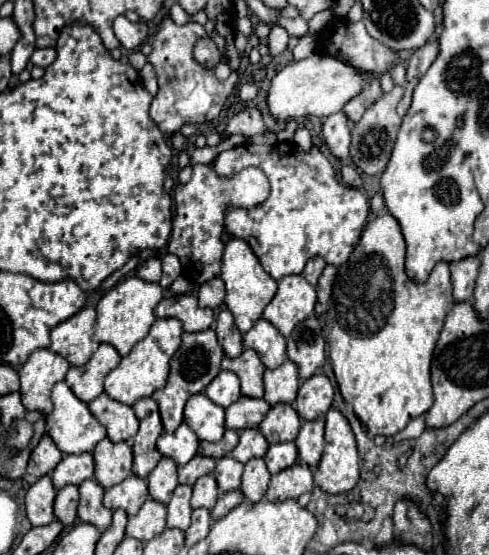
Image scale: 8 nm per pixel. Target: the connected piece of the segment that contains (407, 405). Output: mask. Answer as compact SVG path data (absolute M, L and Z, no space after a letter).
M378 214L374 220L368 222L368 226L362 232L362 238L360 238L356 250L352 252L352 256L348 258L348 262L338 268L338 276L336 276L336 282L334 282L334 288L332 288L332 302L330 302L330 308L326 312L326 332L328 332L328 344L330 344L330 362L332 362L332 368L334 368L334 374L336 374L340 394L354 408L354 414L360 418L360 422L364 422L368 434L372 434L372 436L388 436L390 438L390 436L398 434L400 430L404 430L406 424L412 418L418 418L418 416L422 416L422 414L426 414L430 410L432 400L434 400L432 398L432 384L430 384L432 352L434 352L434 346L438 342L440 330L444 326L444 318L446 318L448 310L452 308L452 282L450 282L448 264L438 262L434 272L430 274L430 278L424 284L416 284L416 282L408 280L408 276L404 272L404 254L406 254L406 244L404 244L398 220L392 214Z

